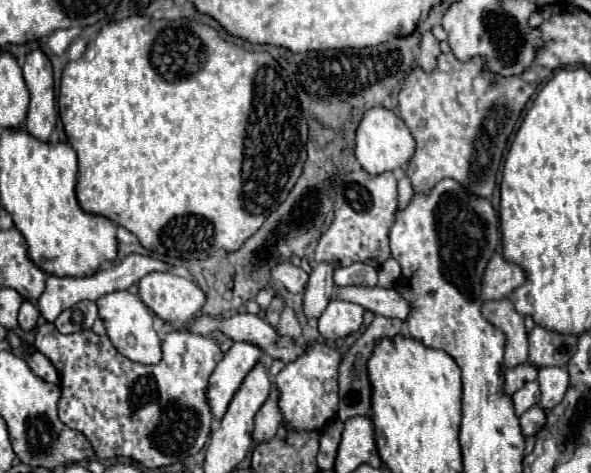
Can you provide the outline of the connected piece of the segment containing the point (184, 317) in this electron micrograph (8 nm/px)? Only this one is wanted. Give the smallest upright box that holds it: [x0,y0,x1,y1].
[139,273,205,323]

